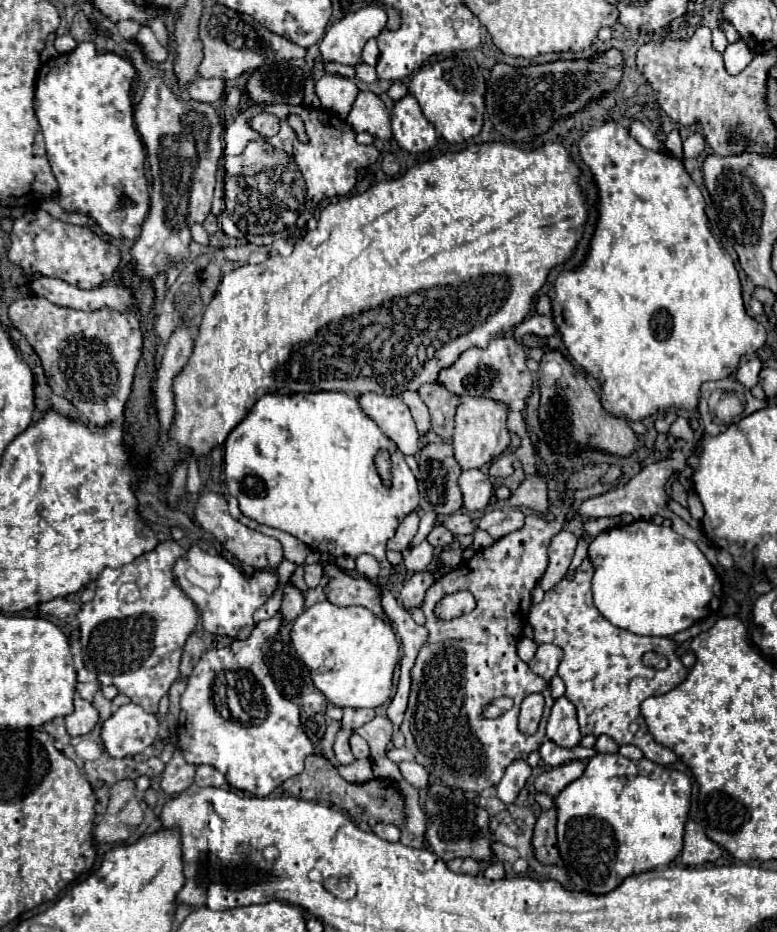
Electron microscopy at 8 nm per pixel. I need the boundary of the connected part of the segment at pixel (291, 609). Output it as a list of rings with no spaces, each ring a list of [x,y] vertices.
[[[291,584],[285,586],[285,596],[283,596],[283,604],[281,604],[281,612],[285,616],[285,622],[291,622],[295,620],[301,612],[303,612],[303,606],[305,600],[301,596],[301,592],[297,588],[293,588]]]

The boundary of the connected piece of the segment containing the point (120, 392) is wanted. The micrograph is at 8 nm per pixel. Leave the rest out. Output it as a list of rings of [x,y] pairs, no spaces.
[[[29,296],[9,306],[9,318],[13,326],[29,340],[29,344],[37,352],[45,368],[47,384],[51,386],[55,394],[67,398],[83,414],[83,418],[89,420],[89,424],[105,426],[109,422],[123,422],[125,404],[131,394],[133,374],[141,358],[141,346],[143,346],[143,336],[141,336],[137,314],[133,312],[119,314],[109,308],[95,310],[95,312],[81,312],[81,310],[55,306],[53,302],[41,296]]]

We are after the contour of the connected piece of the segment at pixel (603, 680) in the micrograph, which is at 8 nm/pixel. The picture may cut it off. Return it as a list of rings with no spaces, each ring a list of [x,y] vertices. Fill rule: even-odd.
[[[589,558],[575,570],[573,578],[563,578],[551,590],[545,592],[543,602],[533,604],[527,622],[533,626],[533,640],[537,644],[555,644],[563,650],[563,660],[557,674],[567,686],[565,698],[577,708],[577,720],[581,734],[601,736],[607,734],[619,744],[639,746],[645,758],[657,764],[673,764],[677,756],[653,740],[645,718],[641,716],[641,702],[651,696],[667,694],[677,688],[689,674],[677,656],[677,642],[673,638],[637,636],[613,626],[599,614],[591,594],[593,564]],[[655,650],[667,656],[669,666],[665,670],[653,670],[643,664],[643,654]]]

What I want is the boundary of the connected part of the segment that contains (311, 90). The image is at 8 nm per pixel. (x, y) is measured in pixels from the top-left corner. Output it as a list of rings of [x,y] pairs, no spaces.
[[[308,77],[305,81],[303,104],[315,109],[321,107],[320,100],[315,93],[315,80],[312,77]]]

